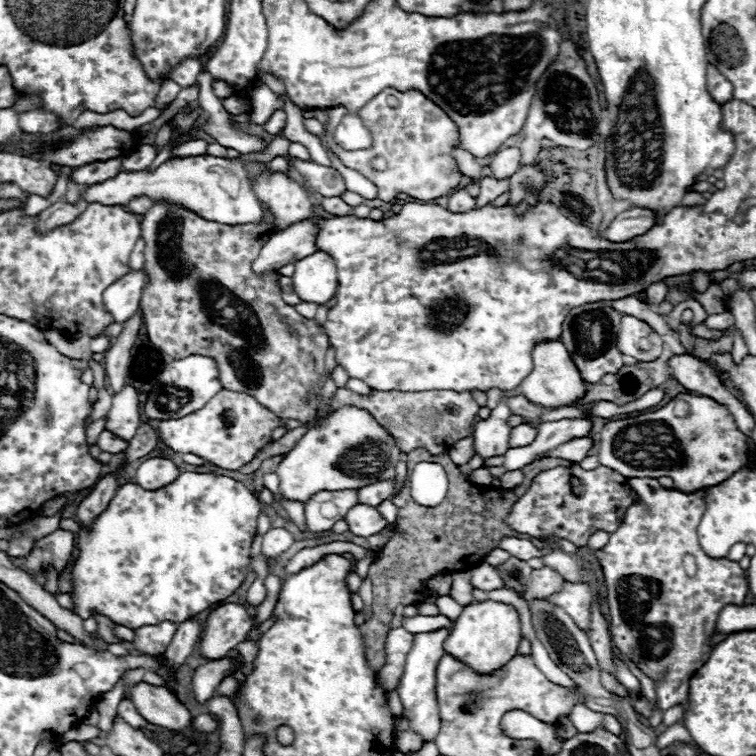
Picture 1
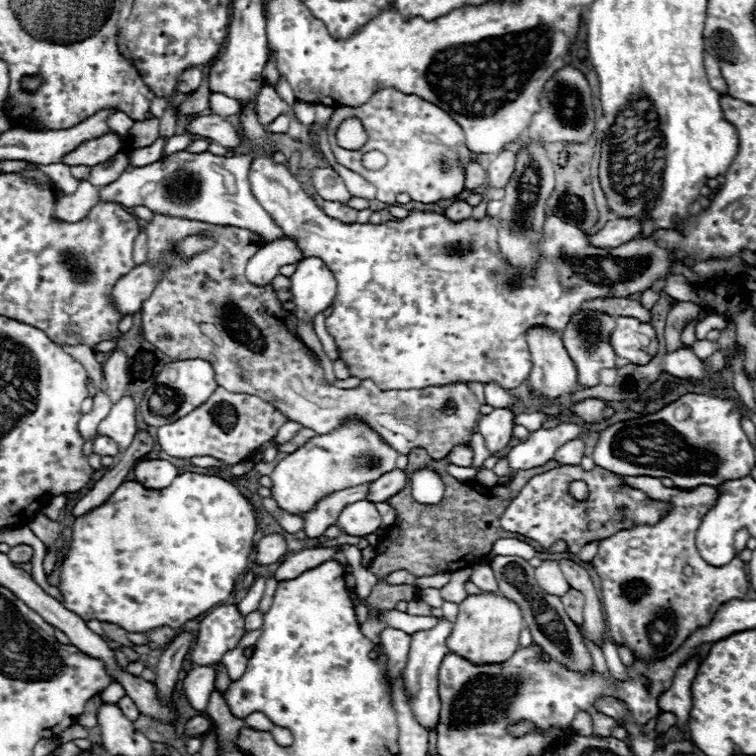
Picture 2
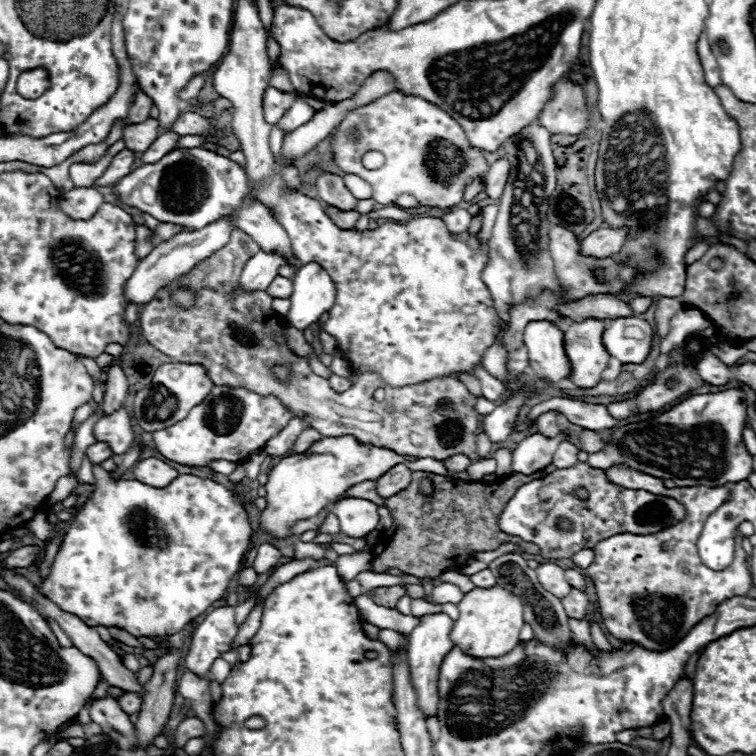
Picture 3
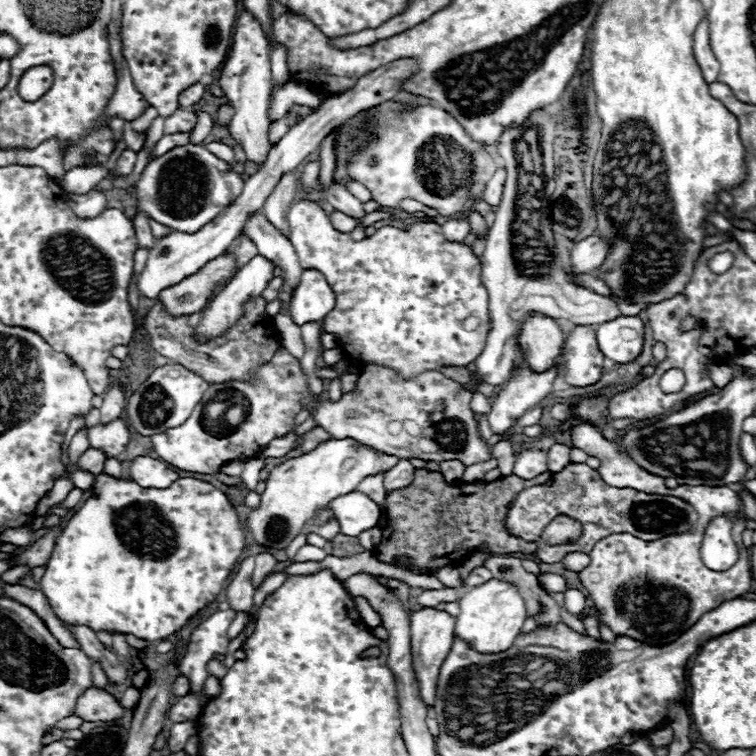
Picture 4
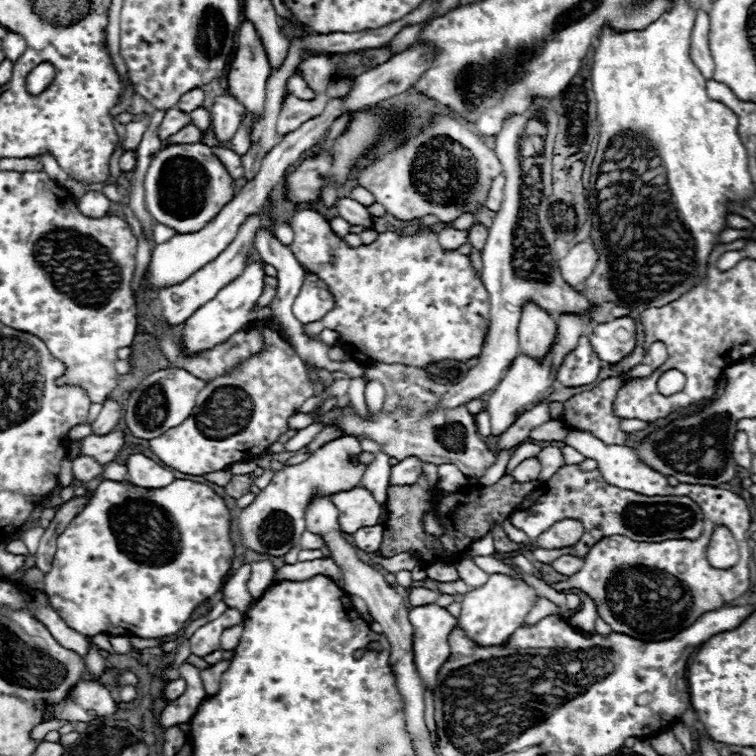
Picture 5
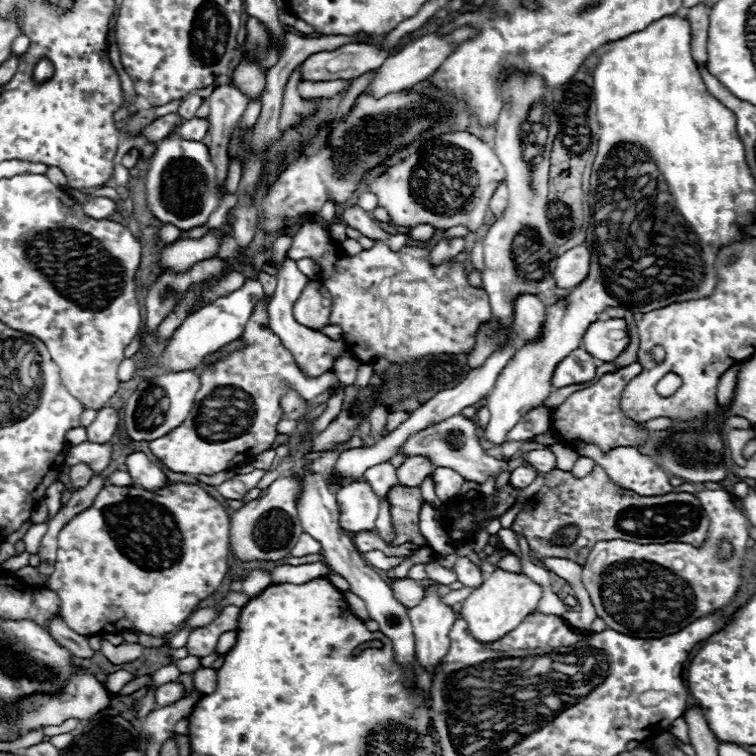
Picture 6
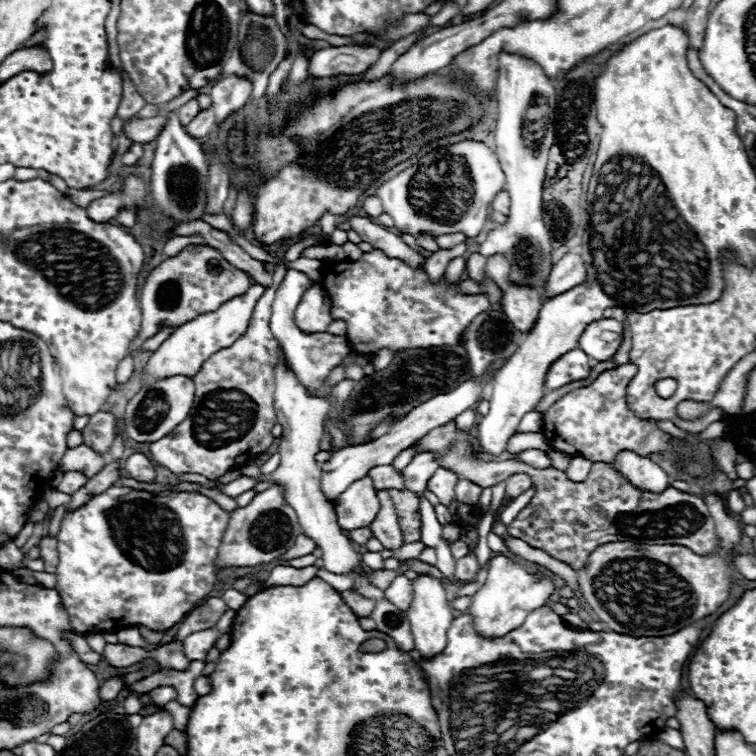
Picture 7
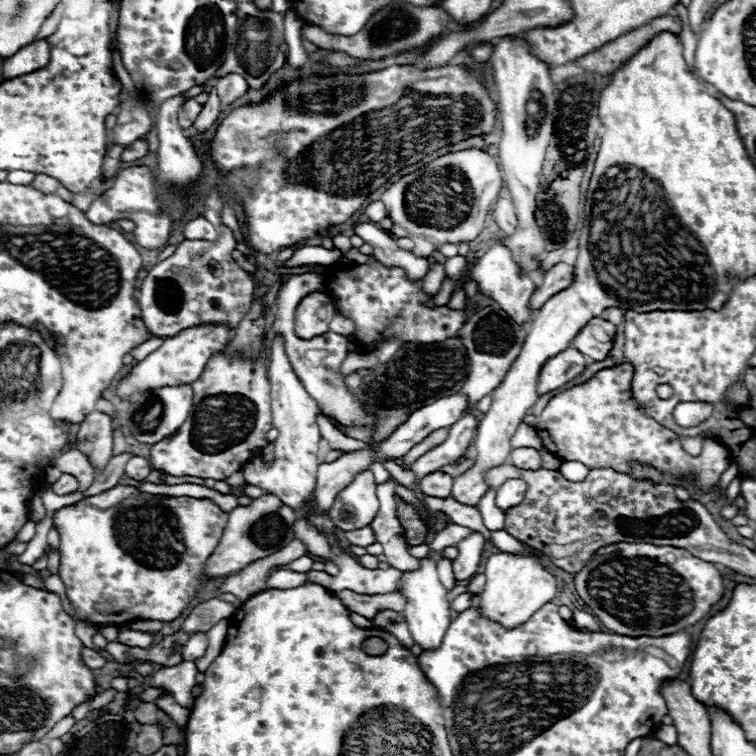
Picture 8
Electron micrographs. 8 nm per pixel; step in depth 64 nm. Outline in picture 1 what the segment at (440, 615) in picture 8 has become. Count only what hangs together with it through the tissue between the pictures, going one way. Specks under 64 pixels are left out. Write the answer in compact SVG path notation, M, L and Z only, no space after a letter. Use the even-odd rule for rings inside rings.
M446 628L416 634L414 644L406 656L404 674L398 684L398 694L404 704L406 718L410 718L412 728L418 730L424 736L424 740L434 740L440 730L440 716L438 716L440 708L438 708L438 700L436 700L436 666L438 666L440 658L444 656L444 640L448 638L448 634L450 634L450 630L446 630Z

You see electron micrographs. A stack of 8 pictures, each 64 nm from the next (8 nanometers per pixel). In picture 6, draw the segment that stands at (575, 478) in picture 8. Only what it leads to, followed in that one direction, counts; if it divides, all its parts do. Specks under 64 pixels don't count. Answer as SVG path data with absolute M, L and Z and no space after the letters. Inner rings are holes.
M580 456L576 462L574 462L574 466L572 466L572 476L576 476L576 478L584 478L586 474L590 474L590 470L594 468L594 460L592 458L586 458L586 456Z

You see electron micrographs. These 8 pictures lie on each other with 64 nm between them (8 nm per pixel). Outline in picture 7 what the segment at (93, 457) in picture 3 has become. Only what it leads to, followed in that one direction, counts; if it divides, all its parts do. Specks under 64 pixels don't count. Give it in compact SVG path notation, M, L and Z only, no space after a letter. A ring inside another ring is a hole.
M64 472L62 474L62 480L60 480L60 484L58 484L56 490L58 492L64 492L64 494L74 494L84 484L86 484L86 478L80 472Z

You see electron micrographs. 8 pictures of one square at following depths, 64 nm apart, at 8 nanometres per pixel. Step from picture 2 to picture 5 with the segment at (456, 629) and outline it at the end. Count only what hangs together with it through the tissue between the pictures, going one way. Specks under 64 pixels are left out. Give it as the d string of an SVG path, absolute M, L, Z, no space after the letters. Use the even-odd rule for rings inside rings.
M492 574L484 586L464 594L460 602L462 612L458 616L458 626L466 630L468 638L478 646L500 646L518 626L524 624L524 618L532 610L536 598L538 592L524 580L516 580L506 574Z

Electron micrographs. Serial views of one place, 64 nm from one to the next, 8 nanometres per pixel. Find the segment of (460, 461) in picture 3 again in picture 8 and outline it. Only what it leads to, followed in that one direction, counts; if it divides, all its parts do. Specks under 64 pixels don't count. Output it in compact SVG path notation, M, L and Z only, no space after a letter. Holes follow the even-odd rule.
M432 472L432 474L424 476L418 484L420 484L420 490L426 496L448 498L450 496L450 490L452 490L452 476L444 474L444 472Z

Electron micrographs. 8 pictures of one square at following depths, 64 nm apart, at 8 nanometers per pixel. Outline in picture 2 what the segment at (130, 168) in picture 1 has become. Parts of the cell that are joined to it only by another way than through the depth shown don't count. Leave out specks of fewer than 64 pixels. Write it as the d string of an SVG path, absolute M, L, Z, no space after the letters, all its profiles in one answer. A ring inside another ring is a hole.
M158 138L152 146L148 148L140 148L140 150L132 150L130 152L130 166L148 166L148 164L154 164L162 158L162 150L166 146L168 138Z

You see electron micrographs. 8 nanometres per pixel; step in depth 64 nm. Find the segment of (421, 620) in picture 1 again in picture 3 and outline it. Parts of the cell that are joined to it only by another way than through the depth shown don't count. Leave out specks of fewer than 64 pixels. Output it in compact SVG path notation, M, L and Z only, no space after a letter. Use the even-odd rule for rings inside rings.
M360 594L354 598L356 608L360 610L360 616L364 622L374 624L378 628L390 628L390 630L400 630L404 634L410 634L414 630L414 626L418 624L416 616L404 616L398 610L392 608L384 608L378 606L370 600L368 594Z

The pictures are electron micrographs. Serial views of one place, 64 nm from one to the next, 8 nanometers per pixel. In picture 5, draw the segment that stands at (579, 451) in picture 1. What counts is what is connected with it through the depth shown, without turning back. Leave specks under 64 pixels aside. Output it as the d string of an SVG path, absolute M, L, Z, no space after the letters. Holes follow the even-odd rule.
M546 446L546 448L542 448L534 458L538 458L538 462L540 462L540 476L538 476L538 482L540 484L544 484L546 480L550 480L550 476L558 470L558 468L562 468L564 466L564 462L562 462L562 452L560 452L560 448L554 448L554 446Z

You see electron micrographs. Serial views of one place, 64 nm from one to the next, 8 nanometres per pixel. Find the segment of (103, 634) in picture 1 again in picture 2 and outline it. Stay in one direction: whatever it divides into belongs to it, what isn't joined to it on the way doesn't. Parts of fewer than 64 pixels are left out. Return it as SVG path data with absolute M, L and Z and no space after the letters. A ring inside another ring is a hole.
M102 622L102 628L104 628L104 636L108 640L114 640L114 642L120 642L122 646L134 646L128 638L126 638L126 630L122 630L120 626L116 624L110 624L110 622Z

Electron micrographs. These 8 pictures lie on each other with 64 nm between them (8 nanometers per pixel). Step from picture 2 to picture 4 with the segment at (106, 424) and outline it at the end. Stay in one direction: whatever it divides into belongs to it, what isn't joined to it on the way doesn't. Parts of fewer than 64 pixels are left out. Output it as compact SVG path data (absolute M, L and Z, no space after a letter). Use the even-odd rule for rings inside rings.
M122 418L114 420L108 426L94 426L88 430L90 448L102 450L106 458L118 458L118 454L124 452L128 440L130 440L130 430Z

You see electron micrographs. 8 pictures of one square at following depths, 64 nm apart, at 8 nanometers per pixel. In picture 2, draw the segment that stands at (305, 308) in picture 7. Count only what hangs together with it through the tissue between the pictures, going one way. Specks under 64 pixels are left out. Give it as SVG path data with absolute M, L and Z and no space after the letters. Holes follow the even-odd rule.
M304 258L296 264L296 272L290 276L292 280L292 302L294 302L294 316L298 320L298 336L316 352L320 358L326 380L332 384L332 380L335 380L333 372L333 362L326 356L320 340L316 338L316 334L312 332L312 324L314 324L314 318L324 312L328 306L332 306L334 302L334 296L336 296L336 280L332 276L332 272L326 268L326 264L320 260L320 258Z

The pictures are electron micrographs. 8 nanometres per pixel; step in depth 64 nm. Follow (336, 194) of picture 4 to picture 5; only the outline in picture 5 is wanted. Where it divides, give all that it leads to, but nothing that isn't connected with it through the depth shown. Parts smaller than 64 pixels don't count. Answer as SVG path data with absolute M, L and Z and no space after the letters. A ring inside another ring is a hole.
M338 198L338 204L336 204L336 210L338 214L352 226L364 226L364 230L374 230L374 224L372 224L372 216L368 214L368 210L358 204L356 200L352 198Z

